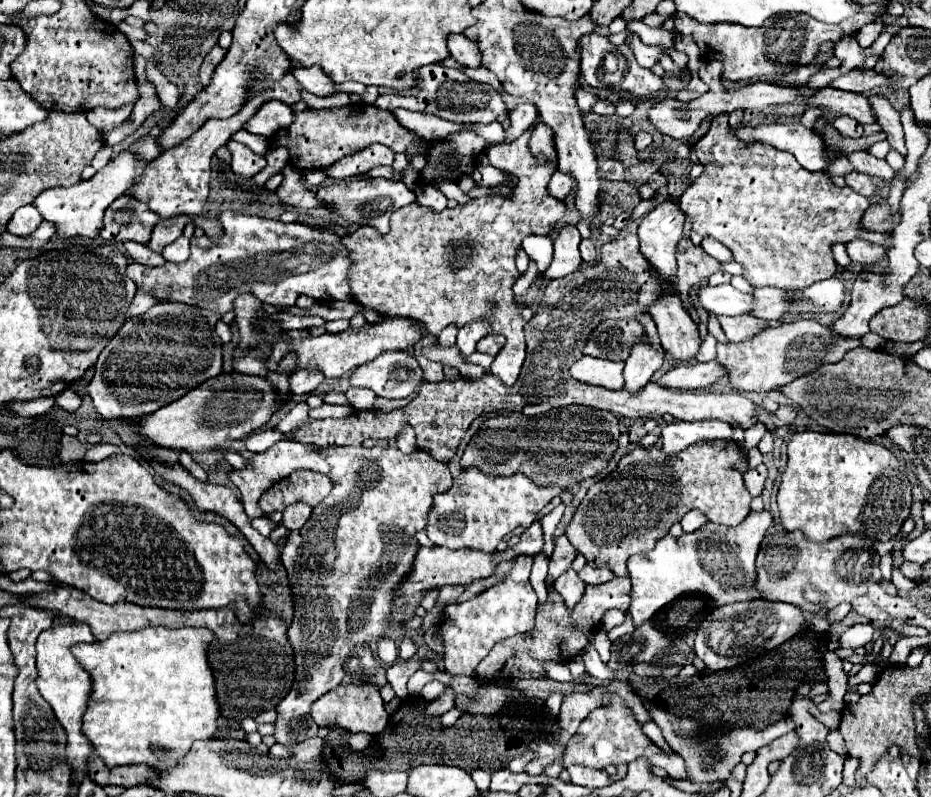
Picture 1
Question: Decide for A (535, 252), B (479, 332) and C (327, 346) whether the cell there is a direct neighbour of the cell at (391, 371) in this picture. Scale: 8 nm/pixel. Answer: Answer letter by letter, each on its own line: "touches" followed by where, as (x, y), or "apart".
A: apart
B: apart
C: touches (382, 354)

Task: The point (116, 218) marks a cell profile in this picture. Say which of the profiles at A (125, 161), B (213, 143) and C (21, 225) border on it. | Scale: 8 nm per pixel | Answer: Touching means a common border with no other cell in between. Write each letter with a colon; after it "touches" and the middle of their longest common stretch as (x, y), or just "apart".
A: touches (104, 212)
B: touches (148, 207)
C: apart

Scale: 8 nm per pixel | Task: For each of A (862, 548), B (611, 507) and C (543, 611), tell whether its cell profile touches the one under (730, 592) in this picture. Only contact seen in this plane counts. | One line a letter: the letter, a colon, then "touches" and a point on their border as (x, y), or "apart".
A: touches (755, 562)
B: touches (642, 554)
C: touches (630, 593)

